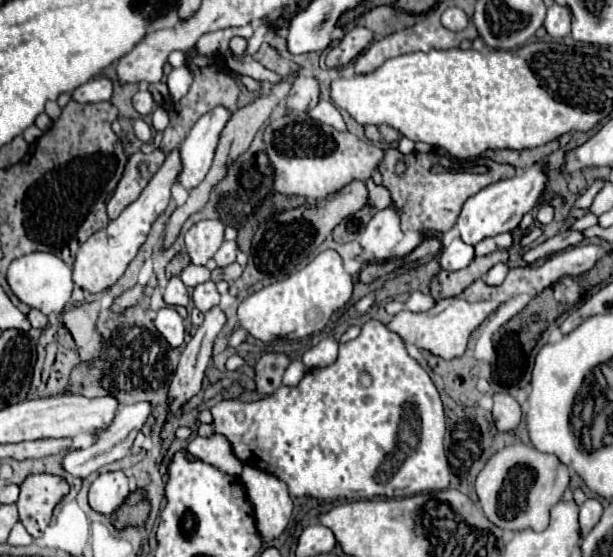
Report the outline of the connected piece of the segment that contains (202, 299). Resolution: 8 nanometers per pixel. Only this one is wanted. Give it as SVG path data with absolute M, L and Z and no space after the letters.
M205 281L201 285L197 285L193 289L193 303L199 311L209 311L213 305L219 303L219 293L215 289L215 283L213 281Z

